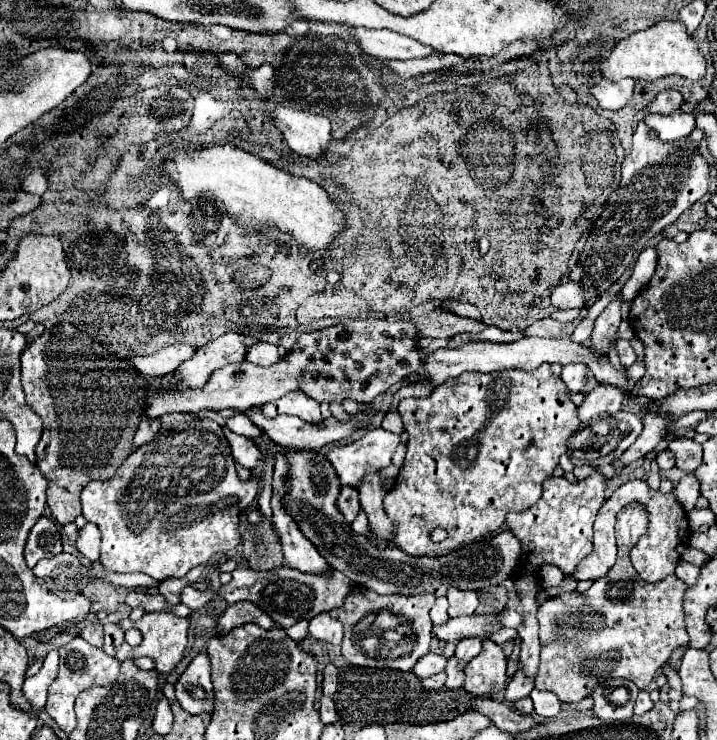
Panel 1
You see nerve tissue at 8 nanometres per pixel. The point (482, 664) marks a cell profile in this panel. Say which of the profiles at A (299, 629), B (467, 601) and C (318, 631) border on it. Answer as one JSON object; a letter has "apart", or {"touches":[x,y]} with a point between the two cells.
{"A":"apart","B":"apart","C":"apart"}

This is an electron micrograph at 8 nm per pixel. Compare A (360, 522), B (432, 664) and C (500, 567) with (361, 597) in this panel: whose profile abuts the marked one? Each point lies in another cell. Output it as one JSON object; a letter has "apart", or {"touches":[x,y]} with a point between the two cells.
{"A":"apart","B":{"touches":[419,659]},"C":{"touches":[394,594]}}

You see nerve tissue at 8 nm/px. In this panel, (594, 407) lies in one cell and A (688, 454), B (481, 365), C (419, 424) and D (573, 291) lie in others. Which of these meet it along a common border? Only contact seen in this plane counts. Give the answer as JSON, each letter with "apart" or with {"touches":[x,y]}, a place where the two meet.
{"A":"apart","B":{"touches":[613,385]},"C":{"touches":[579,417]},"D":"apart"}

